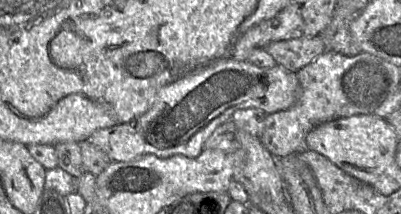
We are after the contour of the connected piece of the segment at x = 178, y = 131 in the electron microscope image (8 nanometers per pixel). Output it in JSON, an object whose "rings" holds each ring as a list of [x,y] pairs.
{"rings":[[[221,59],[164,86],[157,93],[150,108],[134,121],[99,129],[86,141],[104,151],[112,162],[132,161],[144,155],[155,155],[159,158],[183,155],[195,158],[203,151],[207,139],[219,126],[229,121],[235,111],[259,109],[271,114],[288,109],[297,101],[298,96],[299,81],[296,72],[278,64],[268,69],[257,67],[249,61]]]}

